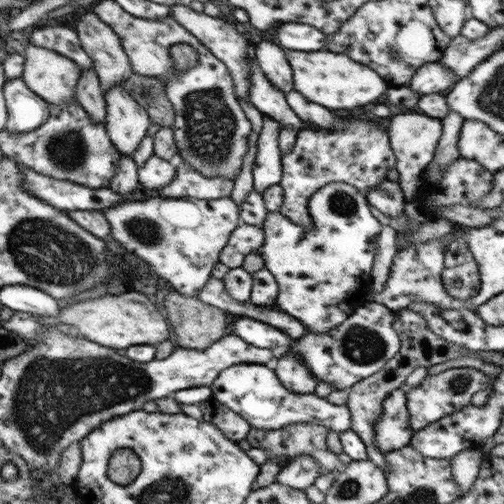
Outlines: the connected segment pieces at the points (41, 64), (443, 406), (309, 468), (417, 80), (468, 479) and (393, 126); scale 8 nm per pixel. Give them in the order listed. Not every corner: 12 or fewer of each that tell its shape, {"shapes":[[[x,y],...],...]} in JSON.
{"shapes":[[[29,43],[22,80],[48,104],[75,100],[81,67]],[[450,368],[407,388],[412,432],[492,389],[484,372]],[[302,454],[275,482],[305,492],[319,476],[315,458]],[[442,63],[418,68],[408,83],[420,97],[445,93],[457,76]],[[478,448],[451,458],[460,497],[472,489],[485,457]],[[391,116],[386,131],[404,198],[415,200],[421,172],[442,138],[441,119]]]}

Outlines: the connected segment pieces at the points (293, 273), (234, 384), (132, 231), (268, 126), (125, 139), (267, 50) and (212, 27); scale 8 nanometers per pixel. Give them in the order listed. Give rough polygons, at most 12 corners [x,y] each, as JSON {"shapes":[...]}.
{"shapes":[[[331,182],[311,228],[269,212],[275,309],[338,327],[371,292],[381,222]],[[238,364],[213,401],[270,431],[312,424],[350,430],[348,407],[279,382],[272,366]],[[119,202],[120,245],[196,297],[236,230],[238,205]],[[264,115],[254,160],[253,188],[281,181],[278,142],[283,126]],[[123,84],[103,95],[104,123],[132,157],[150,126],[148,110]],[[271,41],[257,44],[257,65],[284,94],[293,88],[285,49]],[[171,4],[172,17],[217,56],[249,101],[248,41],[240,27]]]}

